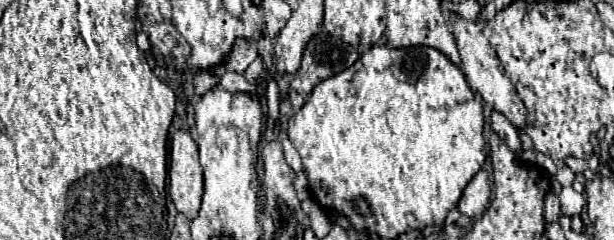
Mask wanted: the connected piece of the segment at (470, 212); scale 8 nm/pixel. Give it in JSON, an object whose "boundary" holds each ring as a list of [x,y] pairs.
{"boundary":[[[481,169],[463,189],[463,195],[459,199],[459,211],[471,219],[479,217],[487,205],[489,205],[489,197],[491,197],[491,187],[489,187],[489,177],[487,171]]]}

